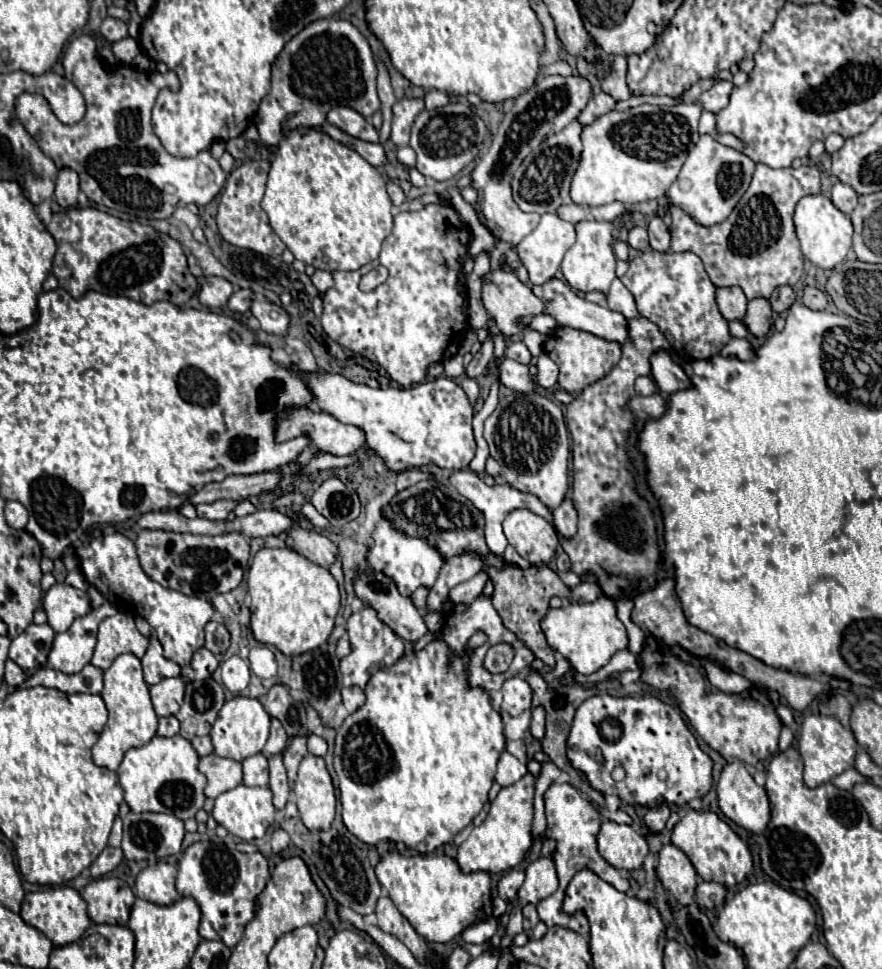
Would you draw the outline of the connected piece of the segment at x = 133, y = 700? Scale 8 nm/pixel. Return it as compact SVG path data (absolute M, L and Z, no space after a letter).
M133 653L119 655L113 665L105 671L105 687L101 691L101 697L109 711L109 721L103 727L97 743L93 745L93 763L99 767L105 767L109 771L117 771L123 755L131 747L141 747L143 743L151 741L157 735L157 713L151 703L149 685L143 679L141 661Z

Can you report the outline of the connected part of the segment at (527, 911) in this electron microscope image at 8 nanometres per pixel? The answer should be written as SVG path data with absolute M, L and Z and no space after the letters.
M531 903L523 907L523 917L525 917L525 921L523 921L523 929L525 929L525 931L531 931L531 929L539 923L537 909L535 909L535 905L531 905Z

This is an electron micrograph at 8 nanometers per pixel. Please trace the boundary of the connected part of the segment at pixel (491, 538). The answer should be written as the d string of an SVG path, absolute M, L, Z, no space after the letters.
M457 471L457 473L453 473L453 475L451 475L451 487L455 487L455 491L459 491L463 497L467 497L467 499L485 515L485 539L487 539L489 551L495 553L495 555L503 555L503 553L505 553L505 547L509 545L509 543L507 543L507 537L505 537L505 533L503 533L503 527L501 527L501 523L503 523L503 519L505 519L505 515L507 515L509 511L525 507L525 509L531 509L533 513L541 515L541 517L543 517L545 521L549 521L549 523L551 523L551 519L553 519L551 511L547 509L545 503L539 501L539 497L535 497L535 495L531 495L531 493L515 491L515 489L509 487L507 483L495 483L493 487L489 487L489 485L485 485L485 481L483 481L479 475L475 475L473 471Z

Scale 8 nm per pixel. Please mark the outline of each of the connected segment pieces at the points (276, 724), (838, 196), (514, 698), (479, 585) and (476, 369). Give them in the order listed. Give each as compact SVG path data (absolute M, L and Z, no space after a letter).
M273 719L271 721L271 735L269 735L267 745L263 747L263 755L271 757L271 755L277 755L277 753L283 753L283 749L287 747L287 739L289 737L287 737L281 721L279 719Z
M837 181L833 185L833 189L831 189L831 201L833 201L833 205L839 211L843 211L845 215L849 215L857 207L857 199L859 199L857 191L851 185L847 185L847 183Z
M513 677L507 679L503 683L503 703L501 703L501 711L509 713L509 715L521 715L523 711L531 709L531 687L525 679L521 677Z
M479 571L471 581L467 583L459 583L455 585L451 591L449 591L449 599L453 603L463 603L463 605L469 605L477 595L481 595L485 583L489 581L489 575L485 571Z
M487 337L487 341L481 347L481 351L477 355L473 355L473 361L465 367L465 377L477 379L479 375L483 375L483 371L487 369L491 357L493 357L493 341L491 341L491 337Z

